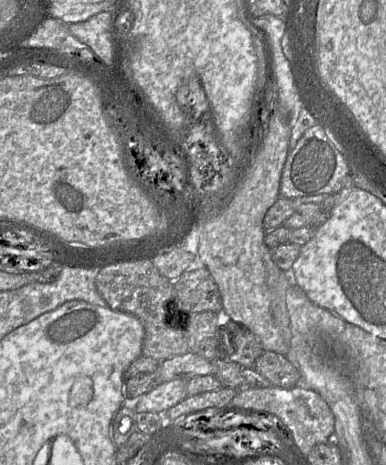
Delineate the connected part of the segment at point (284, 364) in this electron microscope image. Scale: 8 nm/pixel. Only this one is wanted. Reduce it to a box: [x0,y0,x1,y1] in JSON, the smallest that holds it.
[253,351,300,388]

